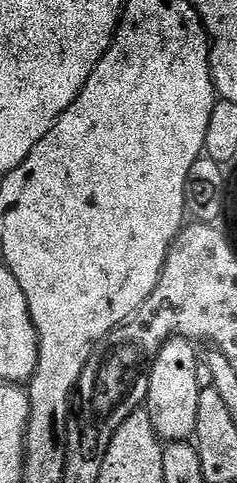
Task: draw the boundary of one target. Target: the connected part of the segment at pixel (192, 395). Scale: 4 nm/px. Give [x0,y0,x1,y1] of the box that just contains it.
[145,337,199,442]

